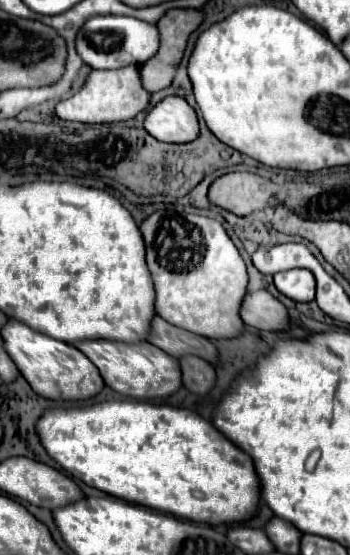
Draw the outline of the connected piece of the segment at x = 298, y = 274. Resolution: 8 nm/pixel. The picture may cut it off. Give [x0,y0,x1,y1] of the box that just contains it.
[273,269,315,301]

